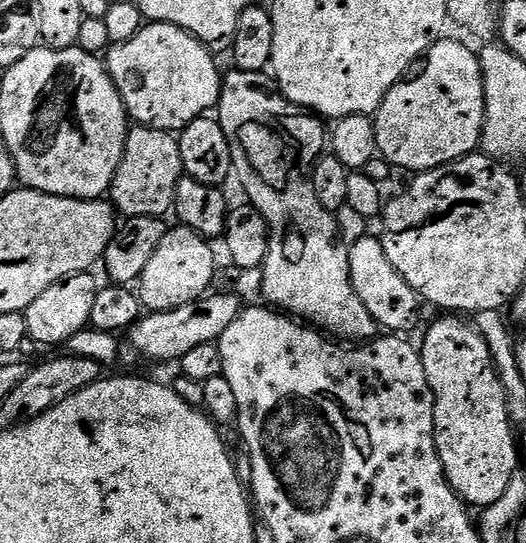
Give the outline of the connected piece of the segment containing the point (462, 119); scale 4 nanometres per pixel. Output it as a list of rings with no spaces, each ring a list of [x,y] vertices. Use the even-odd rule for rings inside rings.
[[[447,40],[436,41],[427,50],[422,62],[423,70],[415,78],[412,76],[394,85],[385,95],[379,112],[374,114],[375,148],[378,156],[396,170],[411,169],[412,174],[427,173],[431,169],[468,157],[480,148],[485,119],[485,91],[479,58],[476,50],[471,50],[469,46]]]

